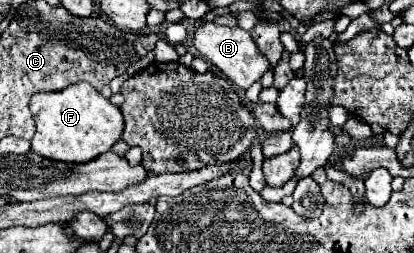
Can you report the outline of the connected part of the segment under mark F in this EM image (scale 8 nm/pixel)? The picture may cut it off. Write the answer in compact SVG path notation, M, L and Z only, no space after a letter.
M79 82L57 92L37 92L31 96L31 112L37 132L31 150L43 158L61 162L85 162L107 152L123 132L123 116L119 106L111 104L91 84Z

